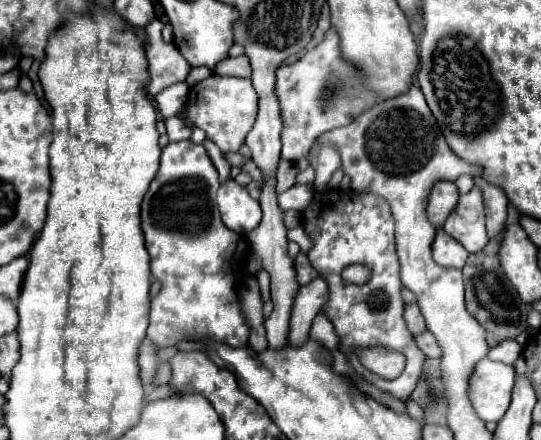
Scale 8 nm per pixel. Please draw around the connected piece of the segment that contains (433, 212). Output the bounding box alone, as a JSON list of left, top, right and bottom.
[428,182,458,228]

